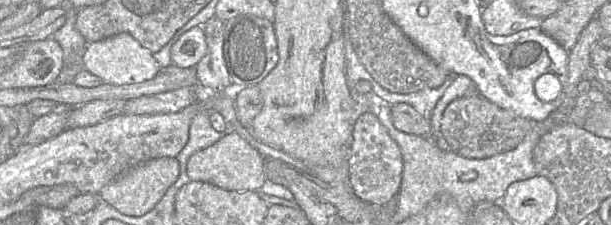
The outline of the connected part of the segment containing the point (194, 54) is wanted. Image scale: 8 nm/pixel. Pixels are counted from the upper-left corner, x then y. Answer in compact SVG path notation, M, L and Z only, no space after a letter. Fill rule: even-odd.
M195 26L180 36L171 49L173 65L181 68L196 68L207 52L203 26Z

